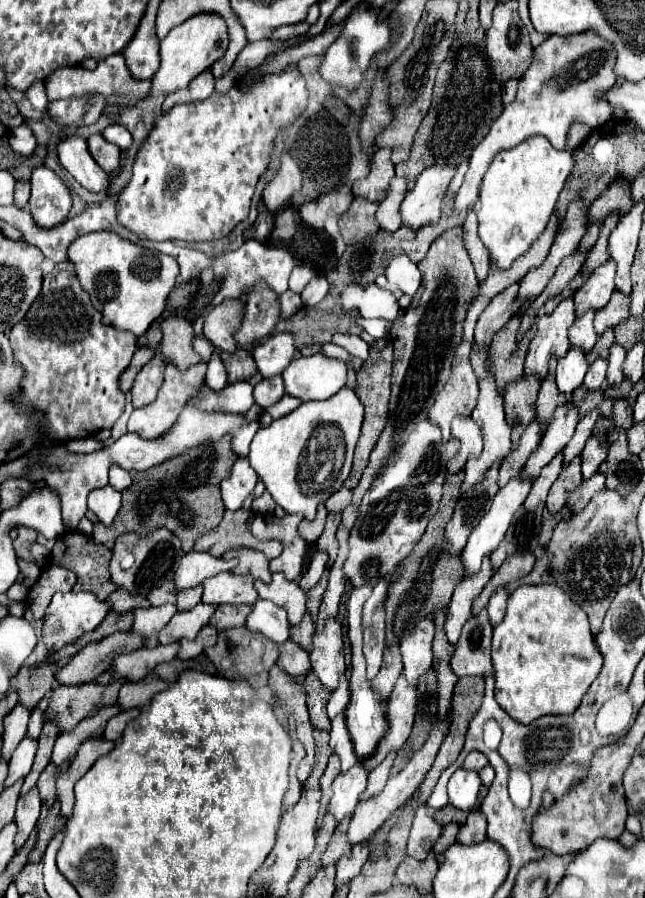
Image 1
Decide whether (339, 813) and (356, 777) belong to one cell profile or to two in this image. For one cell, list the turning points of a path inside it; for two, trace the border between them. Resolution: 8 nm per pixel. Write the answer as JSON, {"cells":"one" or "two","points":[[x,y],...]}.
{"cells":"one","points":[[350,795]]}

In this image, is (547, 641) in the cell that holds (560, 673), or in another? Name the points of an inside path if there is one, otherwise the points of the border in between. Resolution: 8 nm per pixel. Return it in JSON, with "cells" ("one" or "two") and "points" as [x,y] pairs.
{"cells":"one","points":[[552,657]]}

